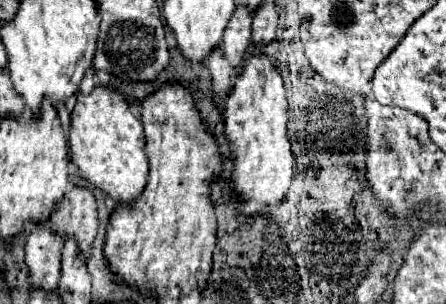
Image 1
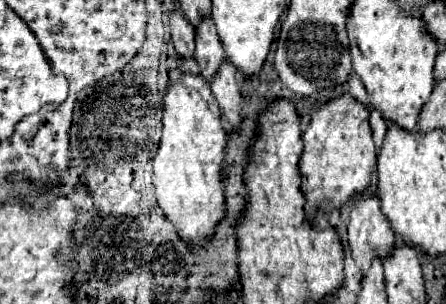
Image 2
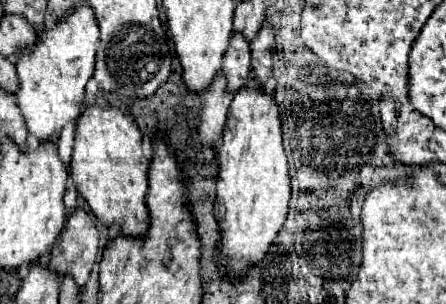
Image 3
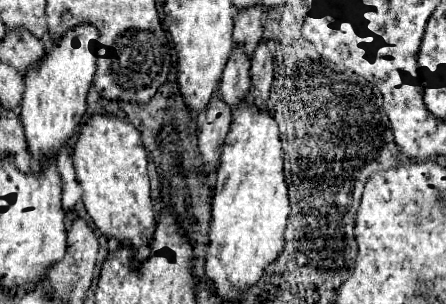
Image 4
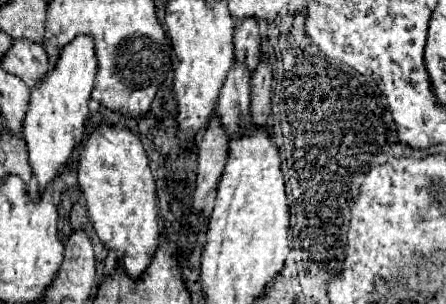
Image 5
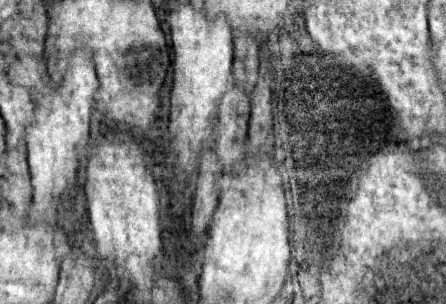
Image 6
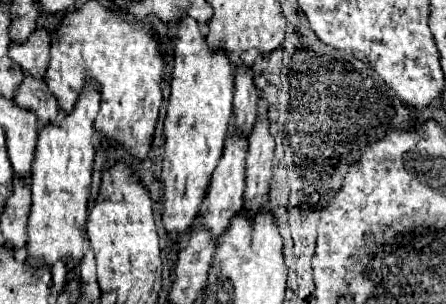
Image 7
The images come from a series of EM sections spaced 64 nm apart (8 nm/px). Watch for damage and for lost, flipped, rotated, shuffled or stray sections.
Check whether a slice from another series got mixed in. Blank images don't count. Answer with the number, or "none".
none

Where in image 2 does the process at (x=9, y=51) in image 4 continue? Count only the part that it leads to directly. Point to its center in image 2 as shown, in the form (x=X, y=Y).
(x=443, y=24)

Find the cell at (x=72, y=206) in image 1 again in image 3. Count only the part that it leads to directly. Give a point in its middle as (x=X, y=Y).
(x=76, y=253)

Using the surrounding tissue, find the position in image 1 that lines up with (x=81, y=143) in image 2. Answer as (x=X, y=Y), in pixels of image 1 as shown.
(x=364, y=143)

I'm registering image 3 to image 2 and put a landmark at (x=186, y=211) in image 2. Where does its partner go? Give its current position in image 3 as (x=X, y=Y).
(x=259, y=211)

